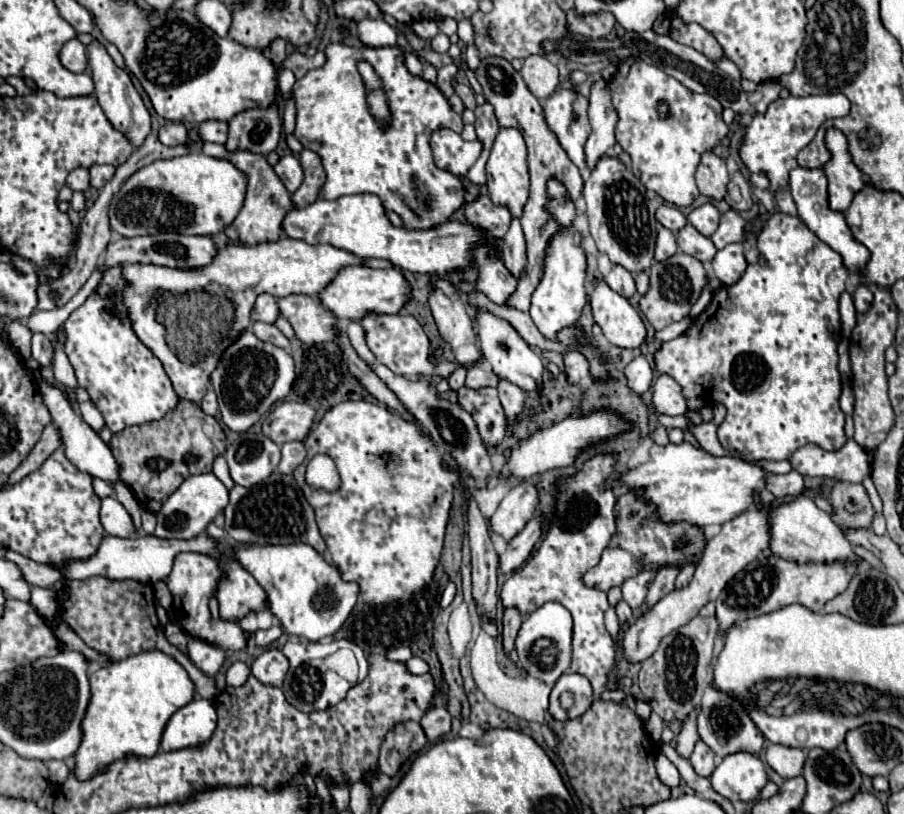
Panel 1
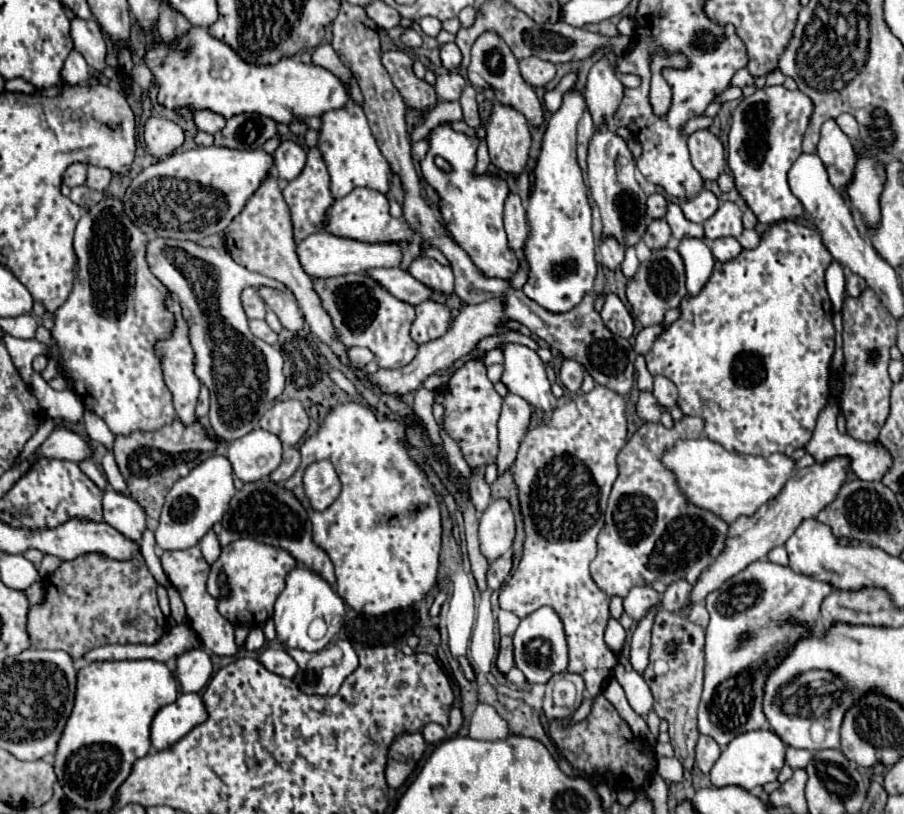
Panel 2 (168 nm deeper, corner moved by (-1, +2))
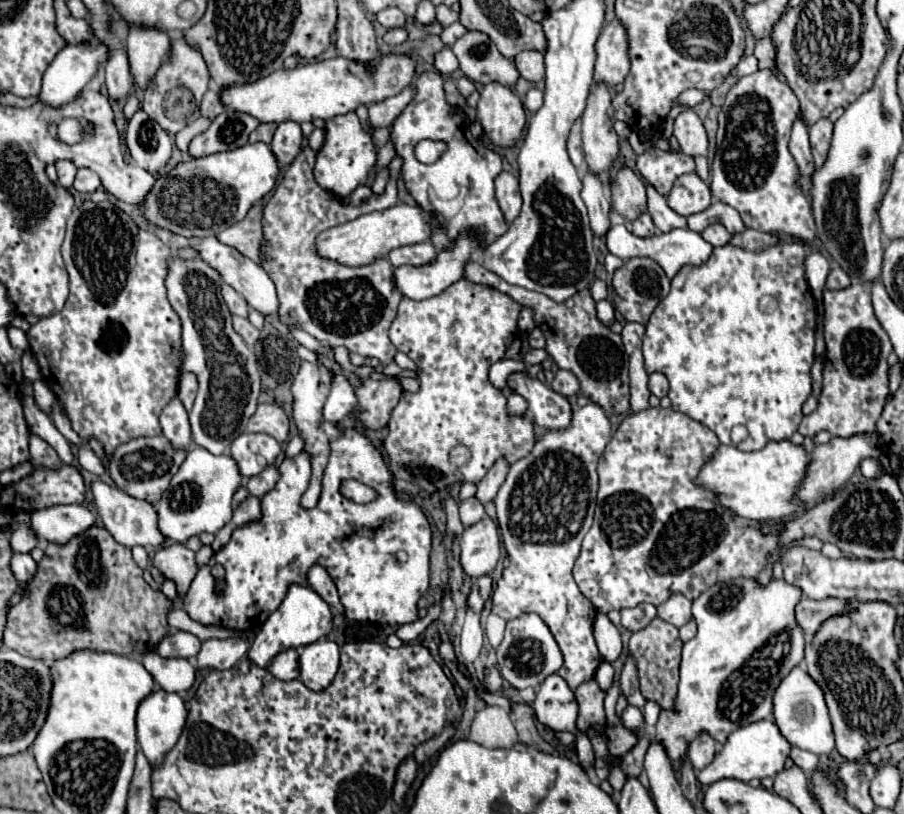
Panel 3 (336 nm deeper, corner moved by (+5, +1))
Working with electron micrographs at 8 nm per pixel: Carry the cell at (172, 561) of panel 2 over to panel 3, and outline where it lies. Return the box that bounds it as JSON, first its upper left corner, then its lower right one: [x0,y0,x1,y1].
[153,544,199,600]

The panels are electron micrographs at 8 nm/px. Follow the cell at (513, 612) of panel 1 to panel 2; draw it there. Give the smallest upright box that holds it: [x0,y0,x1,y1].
[497,637,513,675]

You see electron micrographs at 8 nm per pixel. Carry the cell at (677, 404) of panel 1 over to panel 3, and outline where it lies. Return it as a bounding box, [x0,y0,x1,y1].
[649,374,669,398]

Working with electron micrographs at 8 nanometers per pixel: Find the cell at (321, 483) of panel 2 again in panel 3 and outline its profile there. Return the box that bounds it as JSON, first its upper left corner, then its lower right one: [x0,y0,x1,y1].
[293,362,339,508]

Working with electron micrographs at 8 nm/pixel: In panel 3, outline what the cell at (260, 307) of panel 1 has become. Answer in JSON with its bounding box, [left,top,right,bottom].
[221,284,249,318]

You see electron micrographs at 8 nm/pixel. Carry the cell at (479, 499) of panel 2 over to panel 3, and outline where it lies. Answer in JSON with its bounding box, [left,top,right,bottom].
[459,496,485,526]

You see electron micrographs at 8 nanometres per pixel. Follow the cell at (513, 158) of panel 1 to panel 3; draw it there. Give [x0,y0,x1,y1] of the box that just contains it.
[477,82,525,148]

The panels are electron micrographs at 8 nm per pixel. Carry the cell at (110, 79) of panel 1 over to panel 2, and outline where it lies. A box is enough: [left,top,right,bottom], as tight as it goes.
[71,17,123,79]

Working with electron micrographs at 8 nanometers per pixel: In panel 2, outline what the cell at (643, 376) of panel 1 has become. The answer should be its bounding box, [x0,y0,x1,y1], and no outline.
[499,385,627,695]

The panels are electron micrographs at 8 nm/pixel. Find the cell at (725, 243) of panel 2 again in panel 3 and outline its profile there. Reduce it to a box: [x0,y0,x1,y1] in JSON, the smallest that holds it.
[701,224,731,246]

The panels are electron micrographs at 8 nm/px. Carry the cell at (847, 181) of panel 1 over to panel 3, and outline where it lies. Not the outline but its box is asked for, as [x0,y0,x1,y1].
[809,118,833,166]

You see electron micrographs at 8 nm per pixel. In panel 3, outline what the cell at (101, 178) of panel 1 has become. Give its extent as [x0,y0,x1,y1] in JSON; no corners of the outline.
[73,168,101,194]

